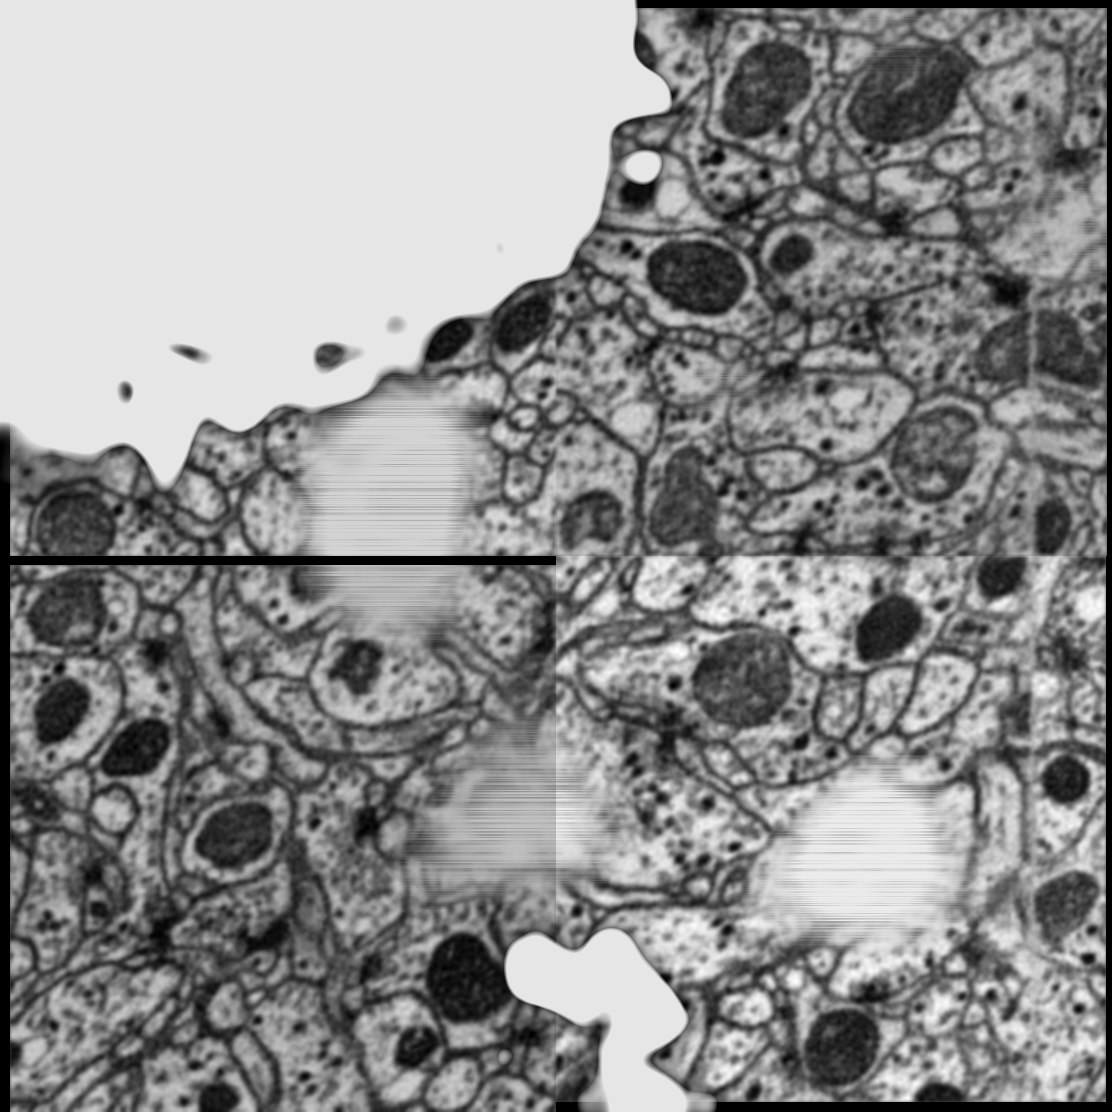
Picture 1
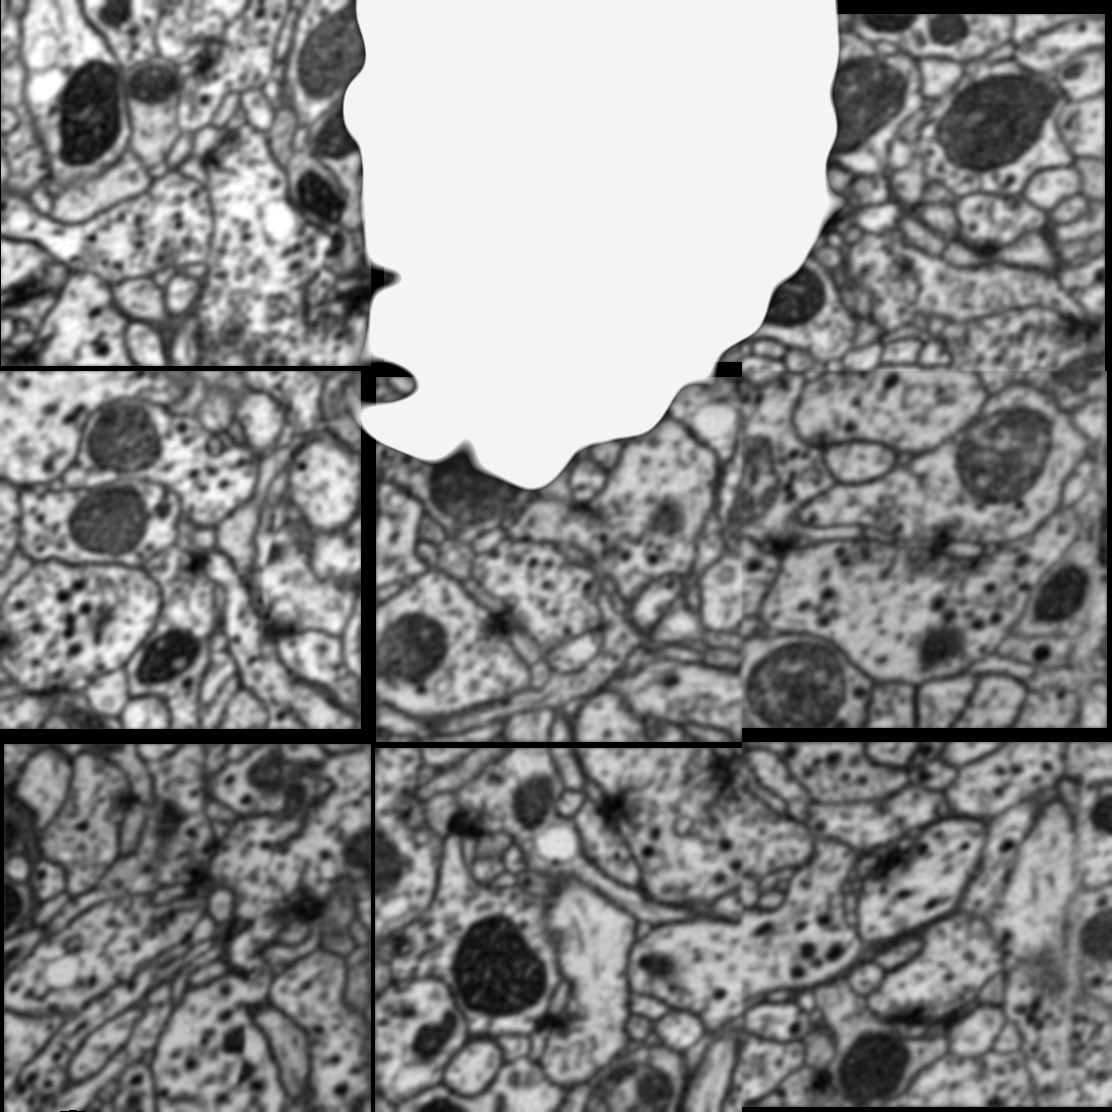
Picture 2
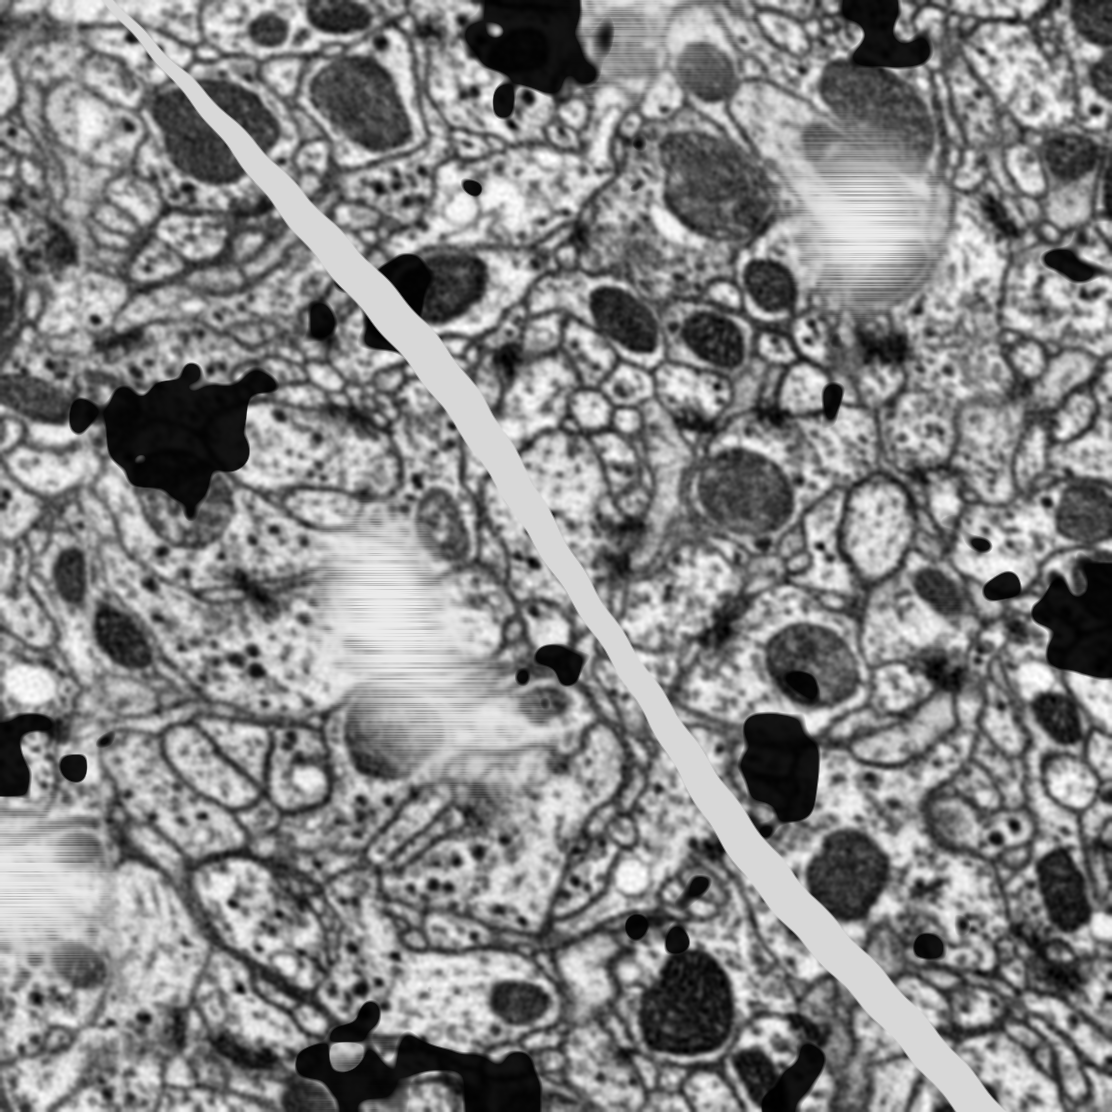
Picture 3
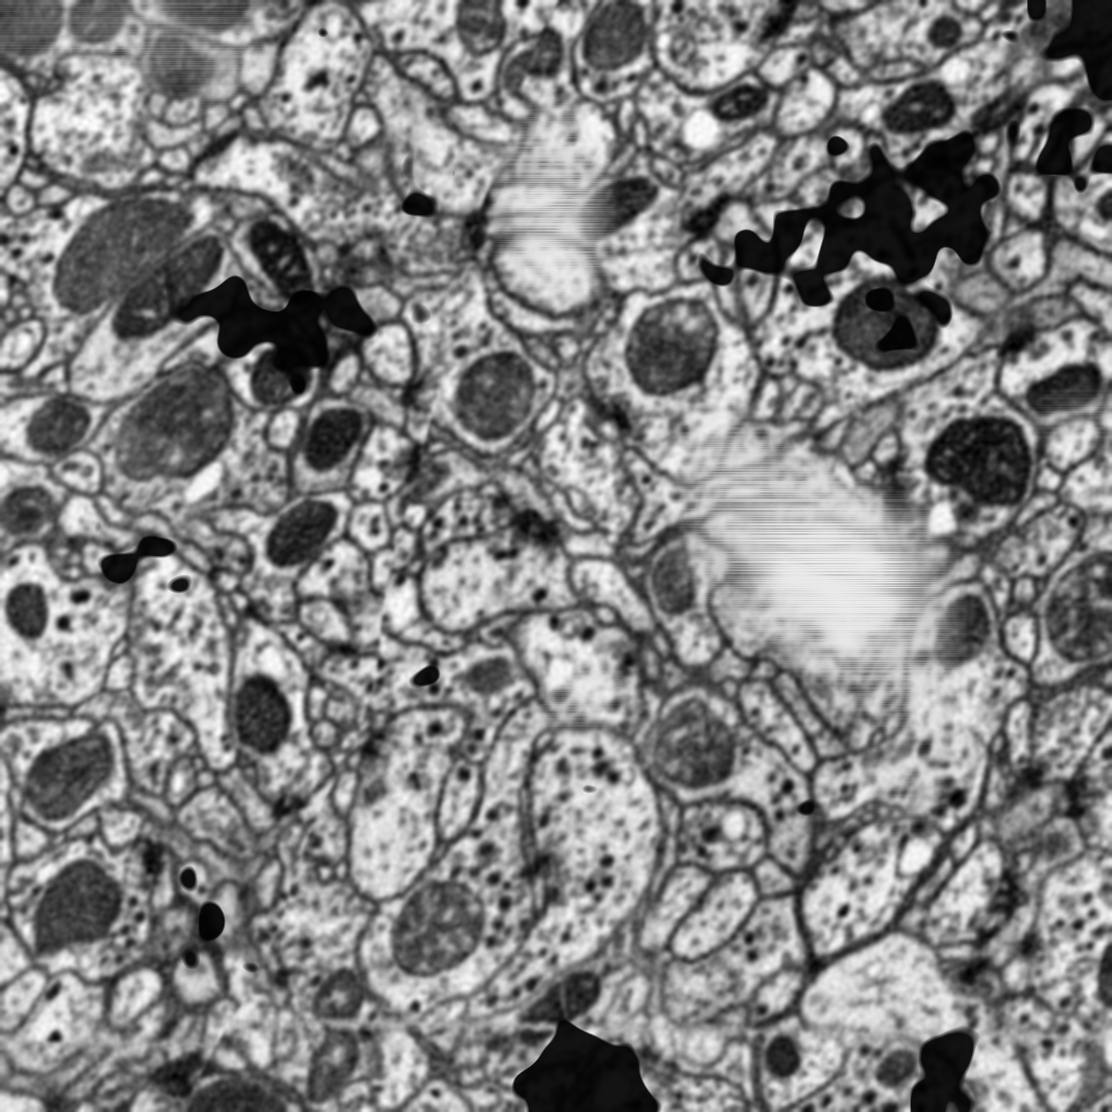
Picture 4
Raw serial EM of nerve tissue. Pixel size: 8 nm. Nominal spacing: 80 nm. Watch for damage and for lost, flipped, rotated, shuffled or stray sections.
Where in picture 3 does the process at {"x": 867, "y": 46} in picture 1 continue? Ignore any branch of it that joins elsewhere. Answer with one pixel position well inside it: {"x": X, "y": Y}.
{"x": 284, "y": 74}

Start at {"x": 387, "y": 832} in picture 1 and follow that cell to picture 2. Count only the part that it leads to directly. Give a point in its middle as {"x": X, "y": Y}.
{"x": 440, "y": 809}

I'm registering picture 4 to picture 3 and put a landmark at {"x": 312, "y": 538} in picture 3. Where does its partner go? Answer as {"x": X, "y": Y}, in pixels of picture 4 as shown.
{"x": 490, "y": 804}

